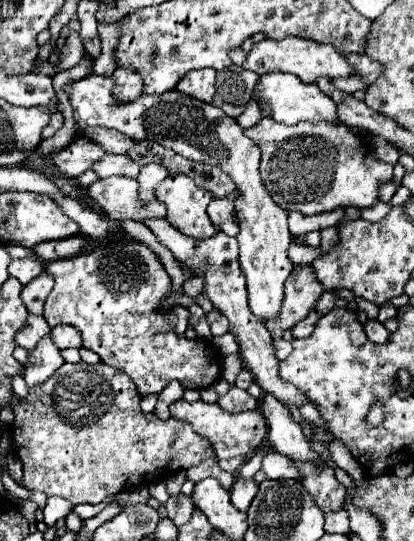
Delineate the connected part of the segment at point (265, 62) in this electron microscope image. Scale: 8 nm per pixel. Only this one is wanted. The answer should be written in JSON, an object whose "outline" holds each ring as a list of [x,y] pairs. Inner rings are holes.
{"outline":[[[286,37],[280,41],[264,39],[252,47],[252,51],[246,55],[246,61],[242,65],[248,71],[254,71],[258,75],[262,73],[292,73],[304,83],[316,83],[320,77],[328,79],[340,79],[340,77],[354,77],[356,69],[346,61],[344,55],[340,55],[332,45],[316,43],[312,39],[300,39],[300,37]]]}

